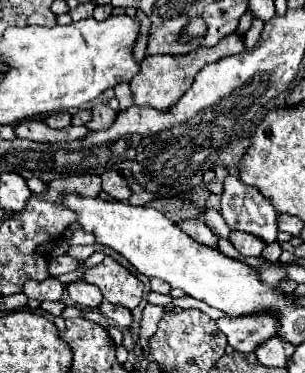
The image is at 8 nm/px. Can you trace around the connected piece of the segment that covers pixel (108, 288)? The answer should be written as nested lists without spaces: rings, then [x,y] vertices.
[[[109,256],[101,264],[89,268],[85,280],[99,286],[101,294],[111,304],[121,304],[129,310],[139,306],[143,298],[143,282]]]

